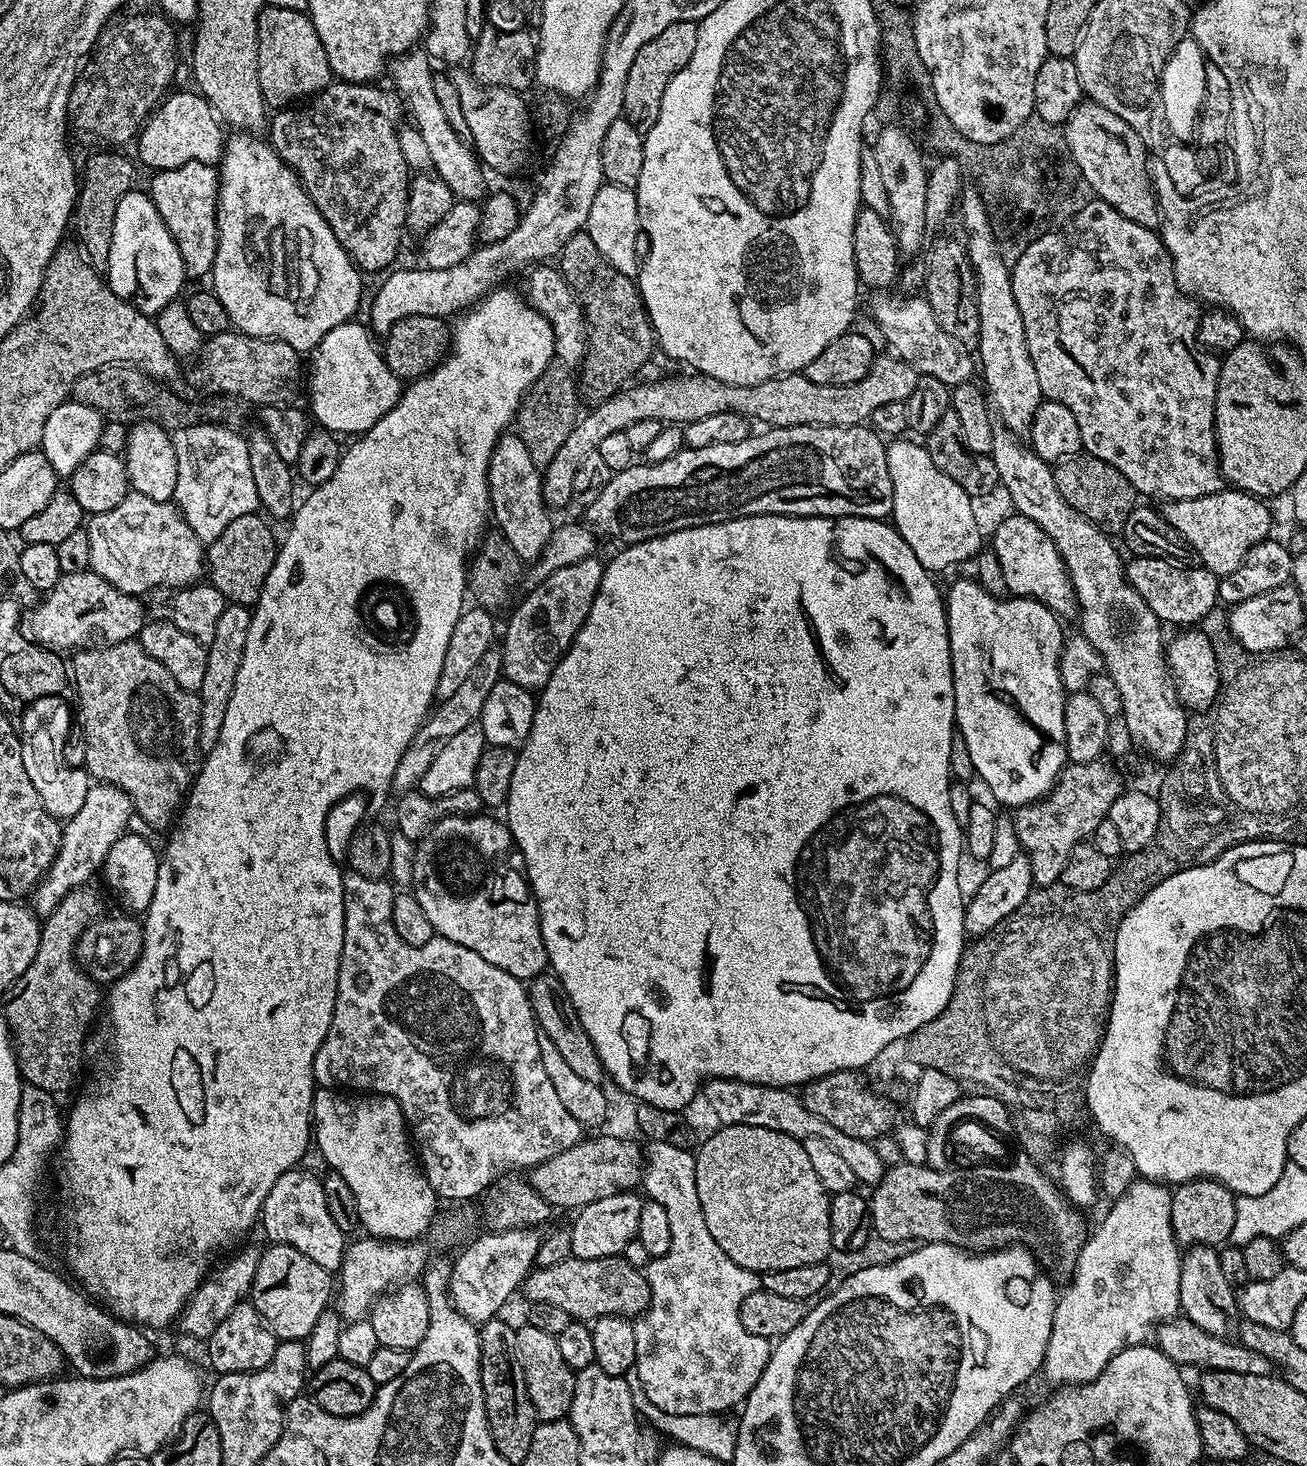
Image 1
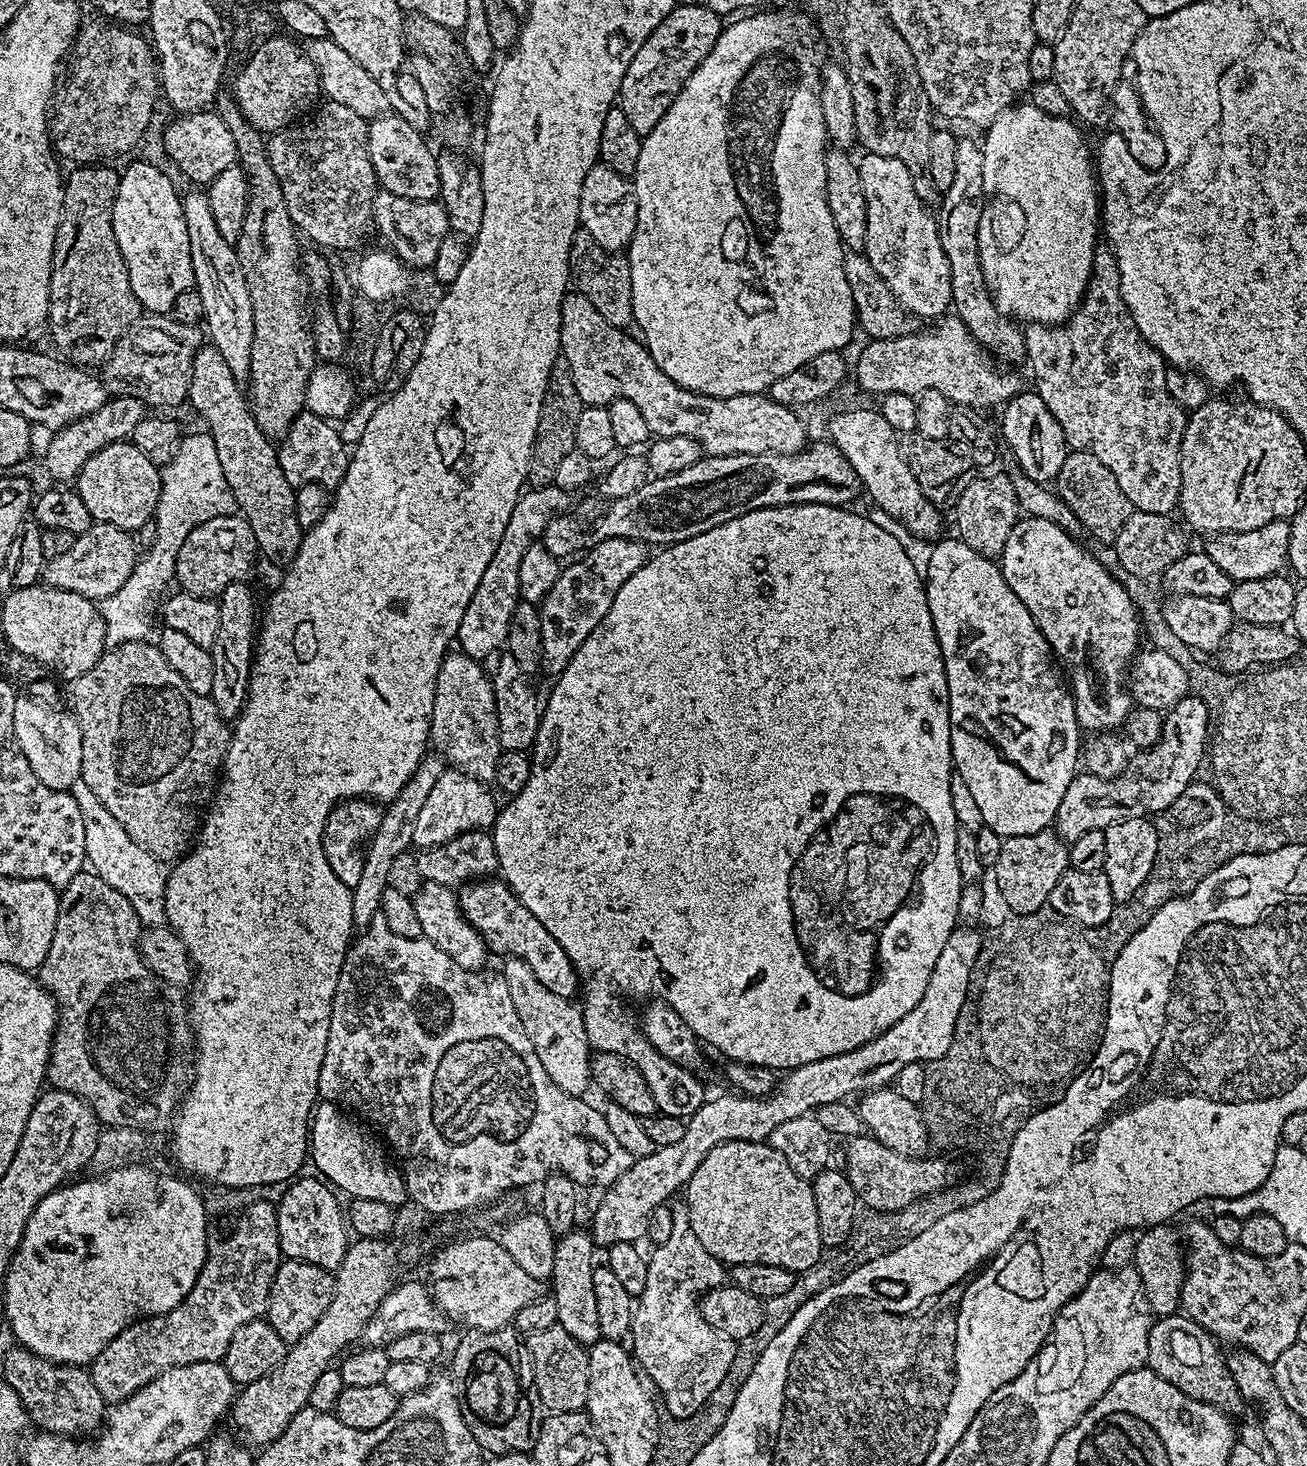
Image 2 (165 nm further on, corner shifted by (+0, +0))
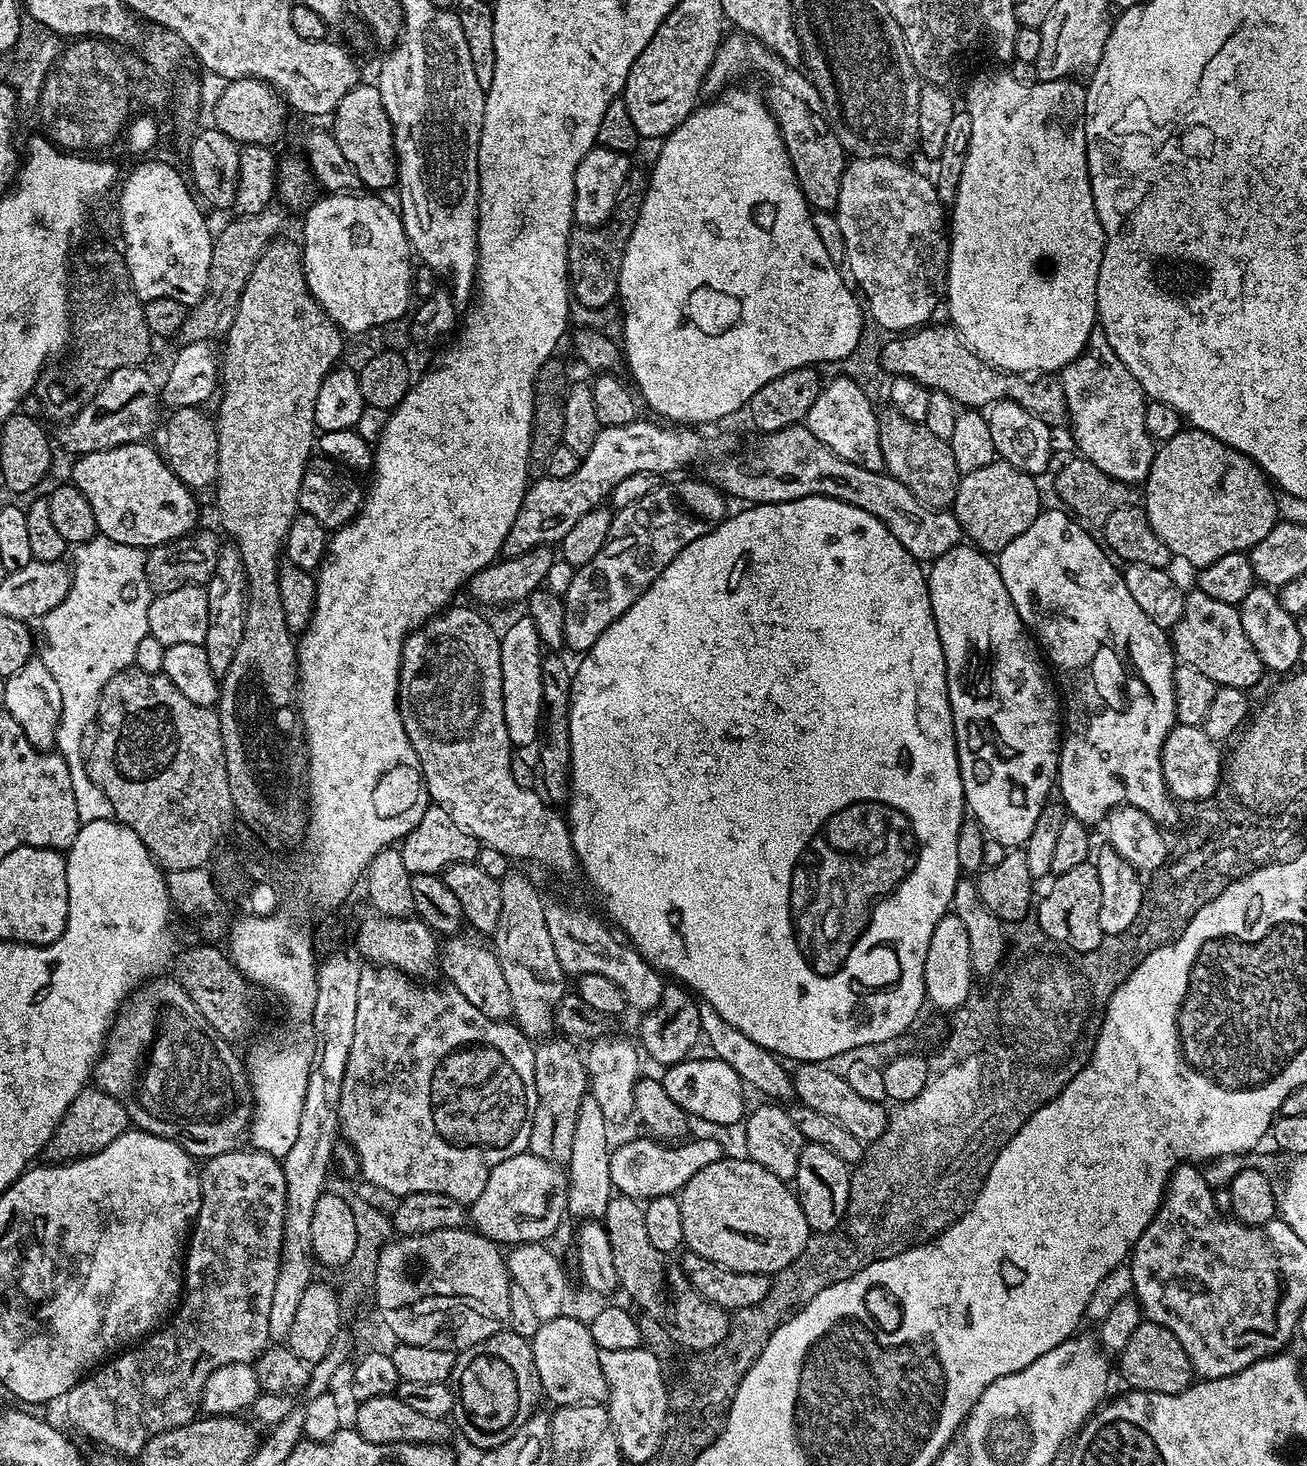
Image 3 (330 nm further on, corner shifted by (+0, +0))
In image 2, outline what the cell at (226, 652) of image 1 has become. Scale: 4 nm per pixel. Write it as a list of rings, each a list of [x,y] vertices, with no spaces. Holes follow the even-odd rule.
[[[247,583],[231,584],[220,591],[218,603],[218,638],[214,638],[210,649],[214,662],[214,684],[212,701],[223,720],[235,721],[244,703],[248,701],[248,677],[252,675],[254,659],[254,633],[258,628],[258,608],[252,602],[252,592]]]

